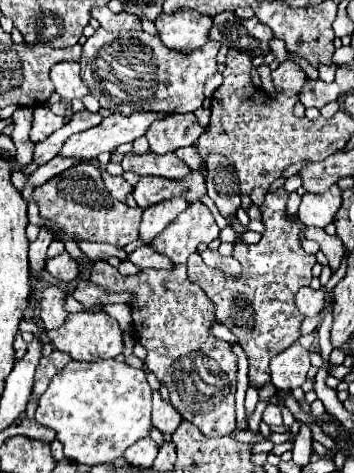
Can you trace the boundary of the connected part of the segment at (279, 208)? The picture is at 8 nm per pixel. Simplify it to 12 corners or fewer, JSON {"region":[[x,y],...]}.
{"region":[[284,186],[260,206],[262,240],[234,246],[238,278],[198,252],[188,278],[248,356],[250,384],[300,338],[294,296],[316,256]]}

